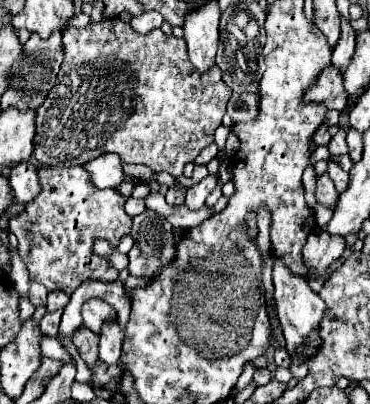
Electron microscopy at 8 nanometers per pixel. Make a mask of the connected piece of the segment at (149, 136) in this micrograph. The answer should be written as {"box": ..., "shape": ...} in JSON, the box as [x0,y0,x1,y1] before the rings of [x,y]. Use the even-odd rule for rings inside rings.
{"box":[33,18,231,176],"shape":[[[113,18],[99,24],[91,22],[85,28],[65,28],[63,50],[65,62],[61,64],[57,82],[37,108],[33,158],[39,166],[77,166],[105,152],[115,152],[127,164],[145,164],[155,172],[181,176],[185,164],[193,162],[213,142],[213,132],[221,126],[231,90],[221,78],[219,66],[213,66],[205,74],[193,68],[183,38],[167,36],[161,30],[139,34],[123,20]]]}

